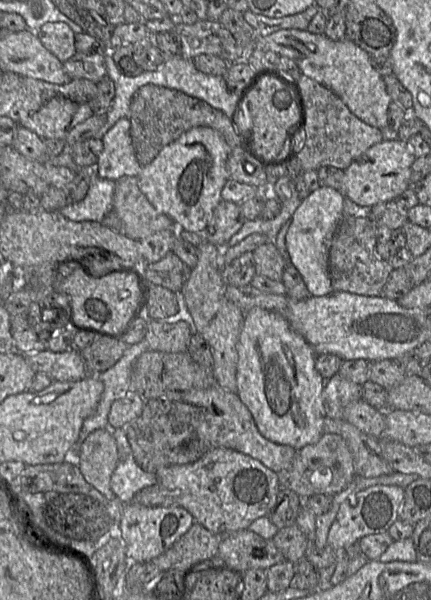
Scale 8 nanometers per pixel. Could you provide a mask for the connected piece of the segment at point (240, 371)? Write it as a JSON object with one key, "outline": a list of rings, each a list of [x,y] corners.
{"outline":[[[255,307],[244,315],[237,342],[237,395],[251,412],[260,434],[296,451],[319,441],[326,431],[325,379],[315,368],[316,354],[278,311]]]}

